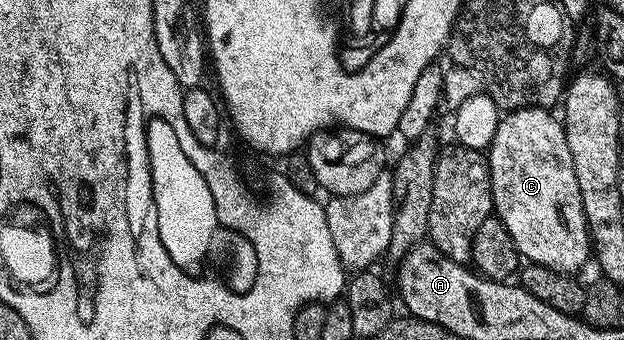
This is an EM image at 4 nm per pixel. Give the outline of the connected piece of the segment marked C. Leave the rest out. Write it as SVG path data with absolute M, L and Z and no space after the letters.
M526 106L508 112L500 120L497 134L487 150L492 208L524 262L532 261L555 273L575 273L589 261L593 250L568 140L562 122L550 113L550 110L542 106Z

